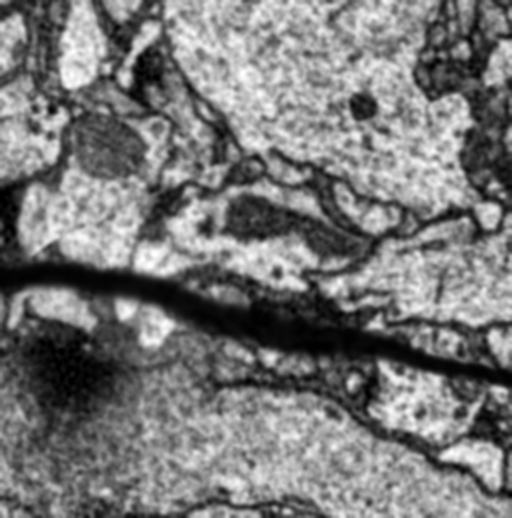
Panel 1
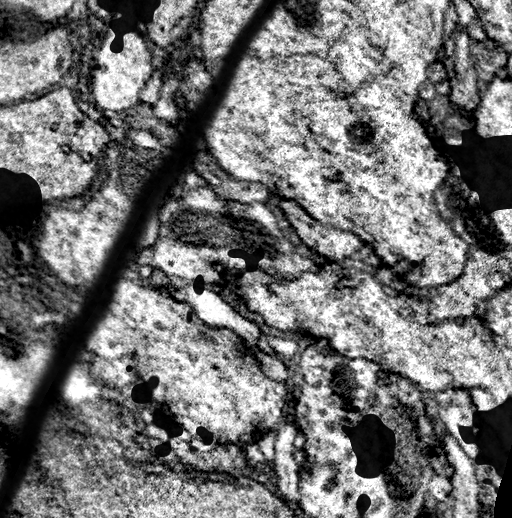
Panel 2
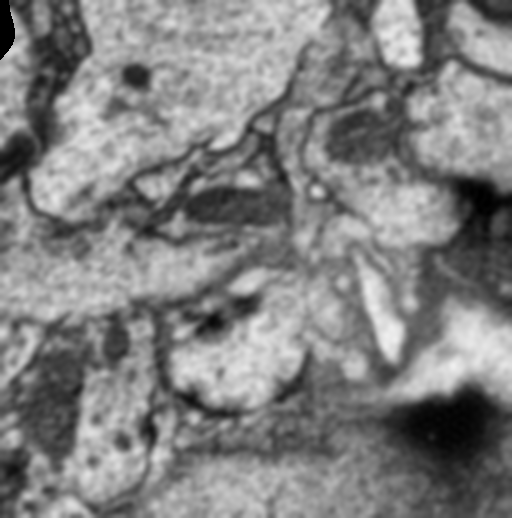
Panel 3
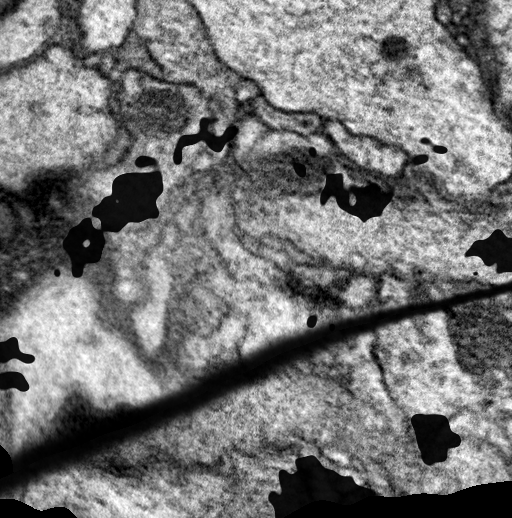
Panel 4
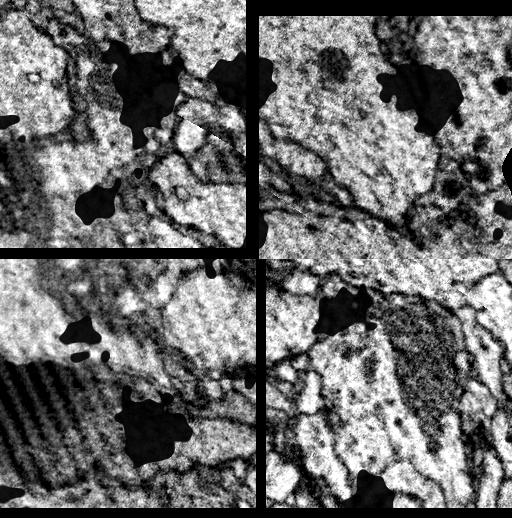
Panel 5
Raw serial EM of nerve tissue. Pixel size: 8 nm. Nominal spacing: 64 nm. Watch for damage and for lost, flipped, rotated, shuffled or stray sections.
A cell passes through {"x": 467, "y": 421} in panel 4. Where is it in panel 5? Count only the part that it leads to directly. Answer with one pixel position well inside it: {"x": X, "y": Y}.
{"x": 400, "y": 477}

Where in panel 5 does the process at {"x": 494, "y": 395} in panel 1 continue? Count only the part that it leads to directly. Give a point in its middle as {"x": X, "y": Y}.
{"x": 468, "y": 404}

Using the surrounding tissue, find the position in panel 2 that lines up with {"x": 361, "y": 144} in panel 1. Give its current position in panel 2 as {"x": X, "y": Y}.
{"x": 323, "y": 172}

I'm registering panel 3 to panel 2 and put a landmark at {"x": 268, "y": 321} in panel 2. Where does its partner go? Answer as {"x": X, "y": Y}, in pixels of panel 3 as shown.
{"x": 192, "y": 288}

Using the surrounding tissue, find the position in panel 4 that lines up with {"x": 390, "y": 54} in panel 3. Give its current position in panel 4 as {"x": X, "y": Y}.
{"x": 114, "y": 35}

